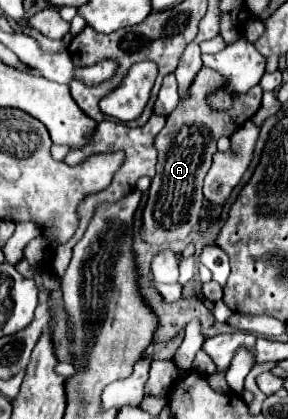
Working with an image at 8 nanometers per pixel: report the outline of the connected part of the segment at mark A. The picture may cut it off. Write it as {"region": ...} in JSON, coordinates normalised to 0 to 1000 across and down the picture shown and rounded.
{"region":[[[698,162],[684,177],[663,229],[580,277],[573,305],[538,329],[538,353],[552,363],[545,415],[524,430],[517,477],[497,506],[497,568],[524,587],[566,587],[601,573],[649,568],[691,535],[691,501],[705,496],[705,425],[733,396],[733,377],[753,363],[753,334],[781,320],[809,320],[851,286],[872,286],[906,258],[906,205],[878,205],[858,224],[830,224],[795,267],[740,267],[712,229],[733,210],[753,210],[774,186],[733,167]]]}

